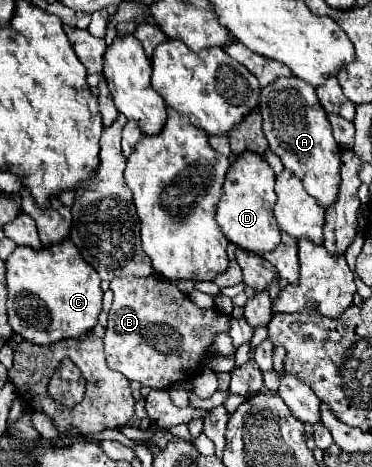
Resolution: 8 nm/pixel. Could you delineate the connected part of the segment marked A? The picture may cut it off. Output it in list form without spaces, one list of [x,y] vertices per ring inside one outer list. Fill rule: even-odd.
[[[277,78],[269,86],[261,88],[259,110],[263,114],[263,132],[269,140],[269,148],[281,158],[283,166],[297,174],[313,198],[321,206],[331,206],[339,192],[339,146],[333,138],[327,112],[319,106],[313,86],[307,86],[301,78]]]

